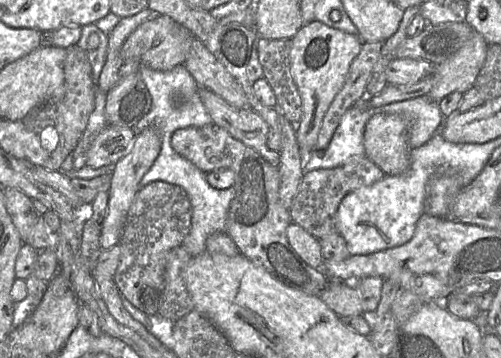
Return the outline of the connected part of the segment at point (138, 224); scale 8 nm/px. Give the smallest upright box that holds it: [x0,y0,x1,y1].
[114,181,192,315]

